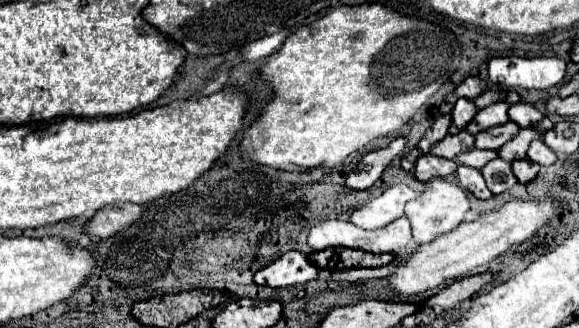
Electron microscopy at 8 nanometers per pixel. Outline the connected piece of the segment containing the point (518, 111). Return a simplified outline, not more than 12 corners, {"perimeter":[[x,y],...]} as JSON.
{"perimeter":[[529,103],[511,105],[507,115],[519,127],[545,133],[553,123]]}

